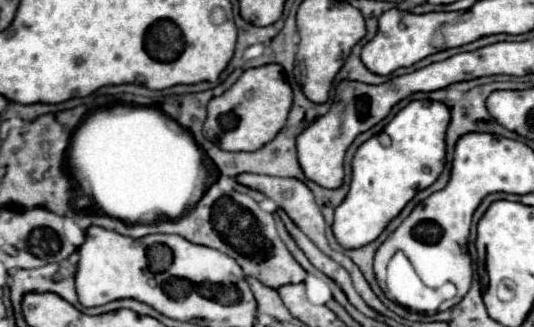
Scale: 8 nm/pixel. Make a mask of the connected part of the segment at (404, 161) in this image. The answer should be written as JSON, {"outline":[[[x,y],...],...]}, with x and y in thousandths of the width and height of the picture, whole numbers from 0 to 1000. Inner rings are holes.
{"outline":[[[770,309],[762,327],[755,327],[736,370],[721,388],[721,407],[732,419],[732,450],[717,450],[702,419],[684,431],[665,480],[661,480],[661,547],[657,578],[642,621],[627,639],[627,676],[624,676],[624,713],[639,755],[646,761],[669,761],[680,755],[710,725],[710,713],[725,694],[725,682],[751,651],[751,639],[766,621],[766,609],[785,581],[811,566],[818,541],[826,535],[833,511],[833,401],[841,382],[841,333],[837,321],[822,309]]]}

